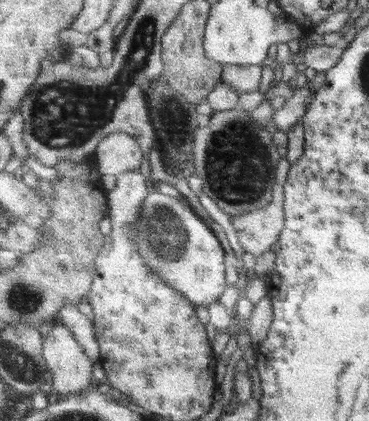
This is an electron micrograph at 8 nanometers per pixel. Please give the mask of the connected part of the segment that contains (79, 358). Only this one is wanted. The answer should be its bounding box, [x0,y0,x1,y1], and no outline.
[44,326,95,401]

